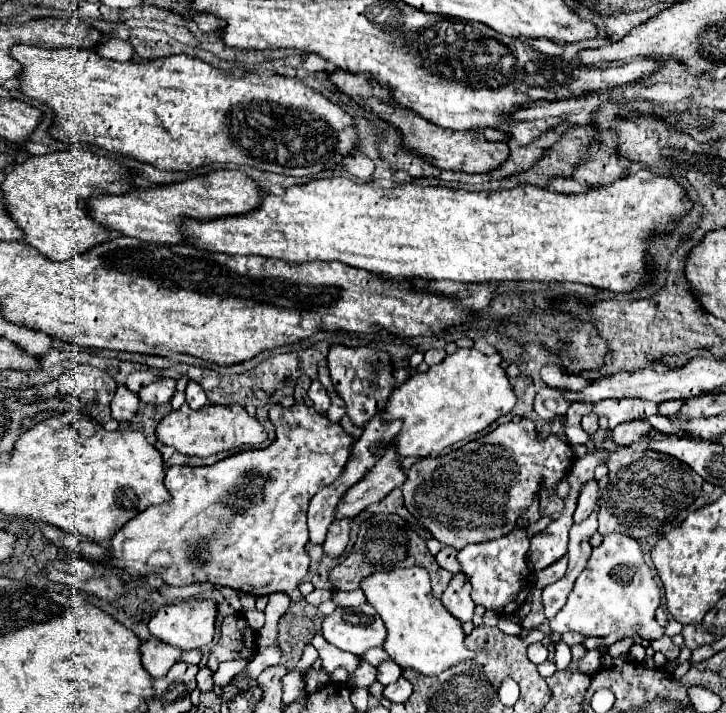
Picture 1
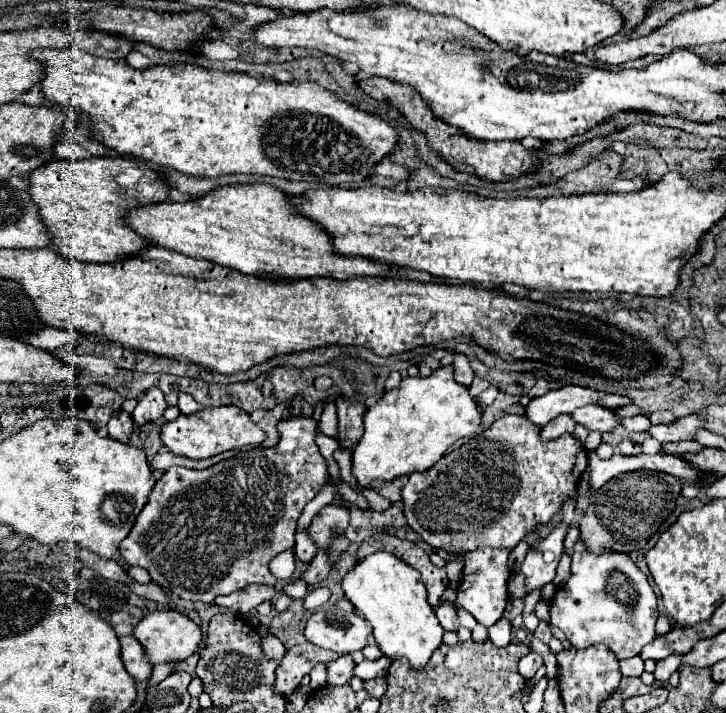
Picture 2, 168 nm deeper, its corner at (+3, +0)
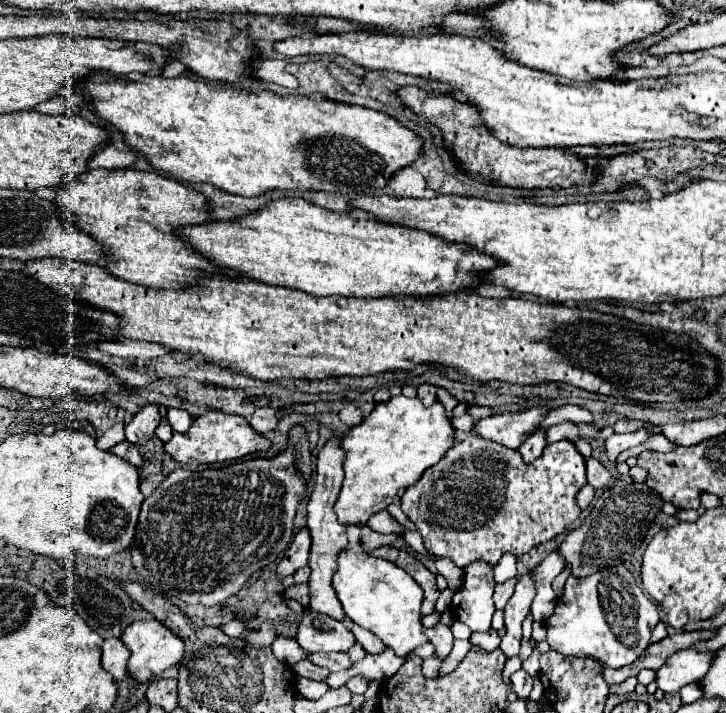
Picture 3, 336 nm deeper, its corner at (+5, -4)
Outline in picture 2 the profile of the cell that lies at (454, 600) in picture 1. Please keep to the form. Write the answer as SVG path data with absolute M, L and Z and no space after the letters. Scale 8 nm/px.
M441 604L435 608L435 616L439 620L439 624L445 628L445 630L457 630L459 628L459 620L457 620L457 612L455 612L455 606L451 604Z

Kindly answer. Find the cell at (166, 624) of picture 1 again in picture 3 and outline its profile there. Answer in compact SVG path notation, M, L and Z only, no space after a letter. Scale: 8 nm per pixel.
M141 620L141 622L129 624L125 628L121 640L131 650L131 658L127 664L129 674L135 676L139 682L149 682L151 678L163 674L163 670L179 664L185 654L185 644L181 642L181 638L177 638L177 634L173 634L173 630L169 630L165 624L161 624L157 620Z

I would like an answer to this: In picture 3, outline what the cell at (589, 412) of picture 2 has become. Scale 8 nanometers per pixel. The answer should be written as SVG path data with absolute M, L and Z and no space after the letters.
M561 422L561 424L555 424L551 428L547 428L547 442L557 442L557 440L563 440L563 438L569 438L571 442L577 442L579 440L579 426L575 422Z

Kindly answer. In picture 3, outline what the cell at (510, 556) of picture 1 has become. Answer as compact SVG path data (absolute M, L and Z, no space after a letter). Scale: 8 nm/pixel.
M473 562L465 568L463 586L453 596L453 610L461 622L473 632L491 630L493 606L493 566L485 562Z

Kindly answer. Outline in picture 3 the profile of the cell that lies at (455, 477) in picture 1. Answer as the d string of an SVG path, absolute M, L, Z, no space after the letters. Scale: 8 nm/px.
M469 434L465 442L455 444L433 470L425 470L421 480L405 490L401 496L401 510L417 526L423 536L423 544L433 556L449 556L457 566L481 560L497 564L505 552L521 556L533 546L543 544L563 530L567 530L581 514L575 502L575 494L587 484L585 458L577 452L571 440L559 440L547 446L545 454L531 464L525 464L517 450L497 446L485 438Z

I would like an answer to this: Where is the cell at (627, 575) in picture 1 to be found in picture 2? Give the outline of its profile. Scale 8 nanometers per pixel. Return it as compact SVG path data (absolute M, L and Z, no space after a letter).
M573 554L571 578L551 600L551 624L563 630L575 650L605 644L615 652L617 660L641 654L641 648L657 636L657 616L657 596L647 576L627 554Z

